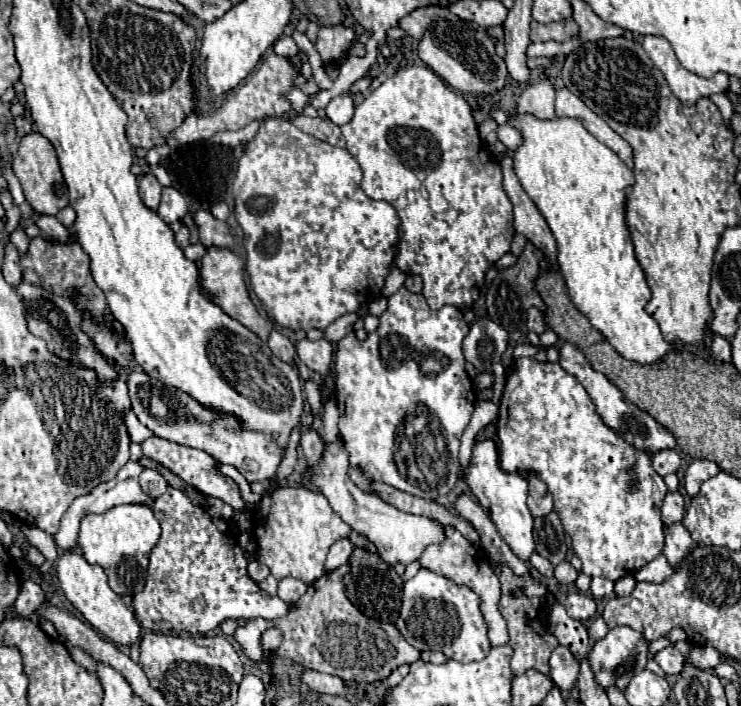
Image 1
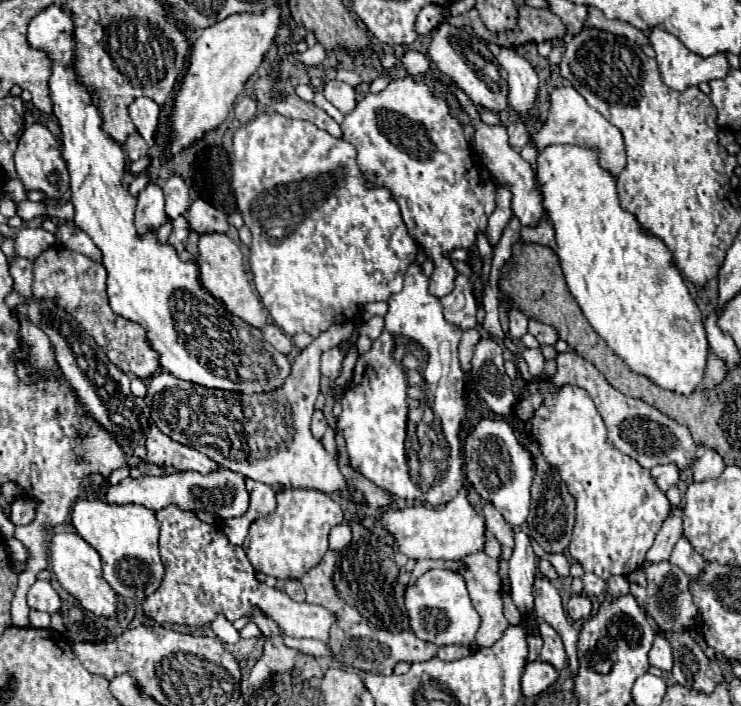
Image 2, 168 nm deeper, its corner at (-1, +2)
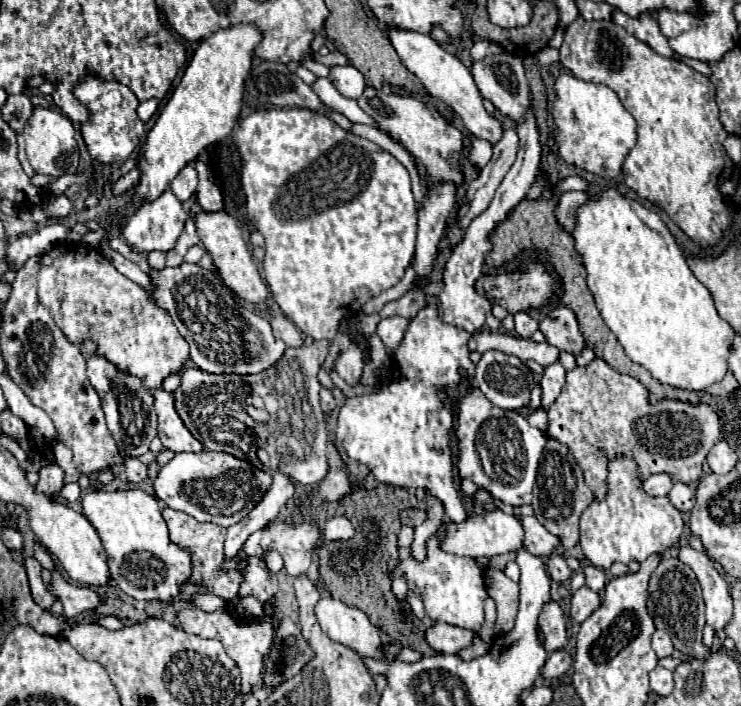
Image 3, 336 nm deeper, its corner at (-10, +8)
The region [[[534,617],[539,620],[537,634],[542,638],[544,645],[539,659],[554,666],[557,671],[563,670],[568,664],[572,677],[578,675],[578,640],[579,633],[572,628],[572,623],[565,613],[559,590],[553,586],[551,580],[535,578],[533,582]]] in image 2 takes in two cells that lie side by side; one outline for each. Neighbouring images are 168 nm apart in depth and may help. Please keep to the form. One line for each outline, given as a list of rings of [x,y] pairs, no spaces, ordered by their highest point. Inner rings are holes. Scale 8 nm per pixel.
[[[535,578],[533,582],[534,617],[550,624],[560,634],[568,656],[572,677],[578,675],[578,640],[579,633],[572,628],[572,623],[565,613],[559,590],[551,580]]]
[[[539,621],[537,628],[537,634],[544,642],[539,659],[551,664],[557,671],[566,668],[569,665],[568,656],[560,634],[544,621]]]

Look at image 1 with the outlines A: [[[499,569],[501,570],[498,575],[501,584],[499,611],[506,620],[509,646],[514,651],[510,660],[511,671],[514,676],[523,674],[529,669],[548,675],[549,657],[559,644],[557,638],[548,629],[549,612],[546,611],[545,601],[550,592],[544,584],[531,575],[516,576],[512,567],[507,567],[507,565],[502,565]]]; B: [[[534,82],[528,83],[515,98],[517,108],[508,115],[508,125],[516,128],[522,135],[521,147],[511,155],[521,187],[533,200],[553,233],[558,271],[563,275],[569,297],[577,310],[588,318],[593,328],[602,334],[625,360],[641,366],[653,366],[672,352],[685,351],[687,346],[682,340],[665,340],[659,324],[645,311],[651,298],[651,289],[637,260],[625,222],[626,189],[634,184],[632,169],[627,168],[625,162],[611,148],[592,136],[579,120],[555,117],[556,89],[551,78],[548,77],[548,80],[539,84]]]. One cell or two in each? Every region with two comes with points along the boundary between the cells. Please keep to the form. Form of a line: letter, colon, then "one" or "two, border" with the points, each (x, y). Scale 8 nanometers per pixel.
A: one
B: two, border (513, 111), (520, 114), (529, 113), (540, 119), (554, 117)

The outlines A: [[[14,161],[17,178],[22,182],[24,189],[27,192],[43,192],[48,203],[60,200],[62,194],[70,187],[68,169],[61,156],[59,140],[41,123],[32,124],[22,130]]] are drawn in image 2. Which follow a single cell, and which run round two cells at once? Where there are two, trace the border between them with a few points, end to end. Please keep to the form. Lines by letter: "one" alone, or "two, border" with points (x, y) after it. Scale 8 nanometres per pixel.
A: one

